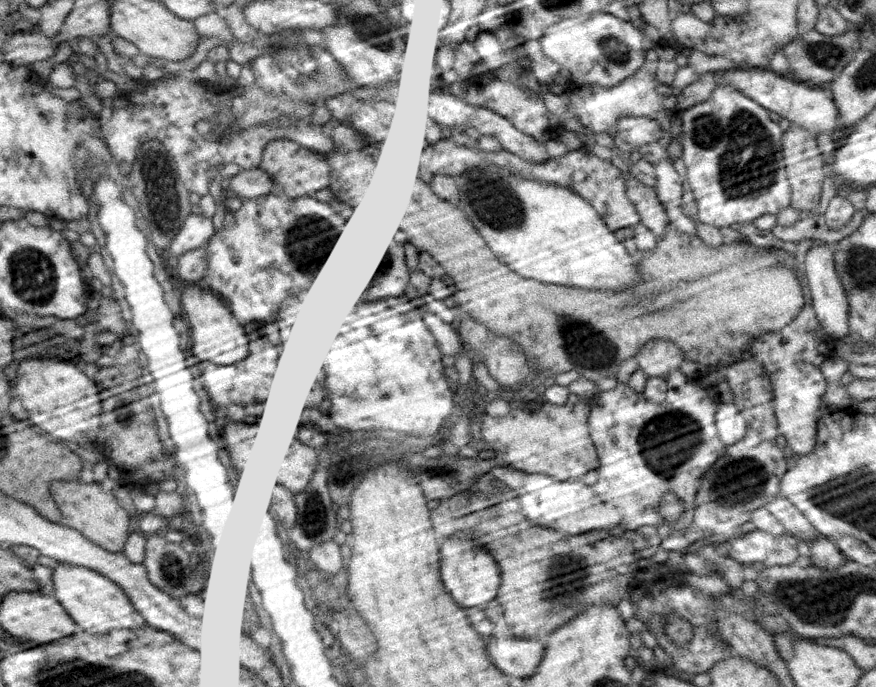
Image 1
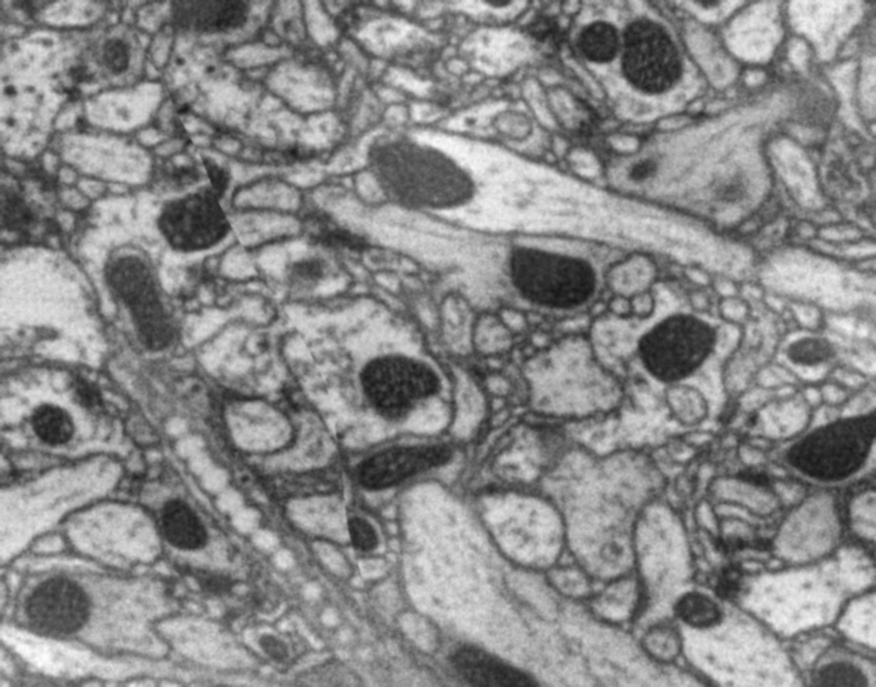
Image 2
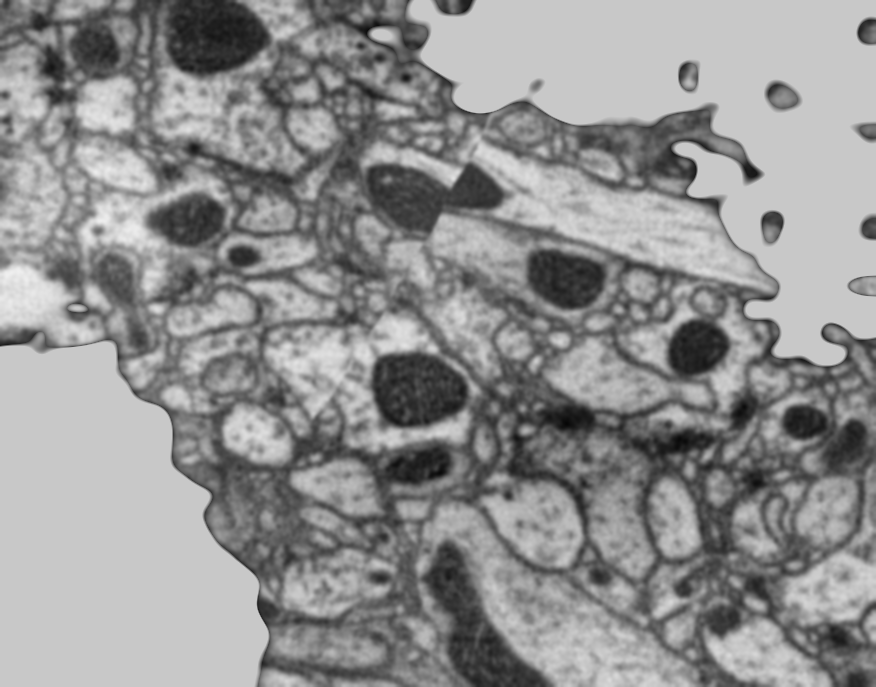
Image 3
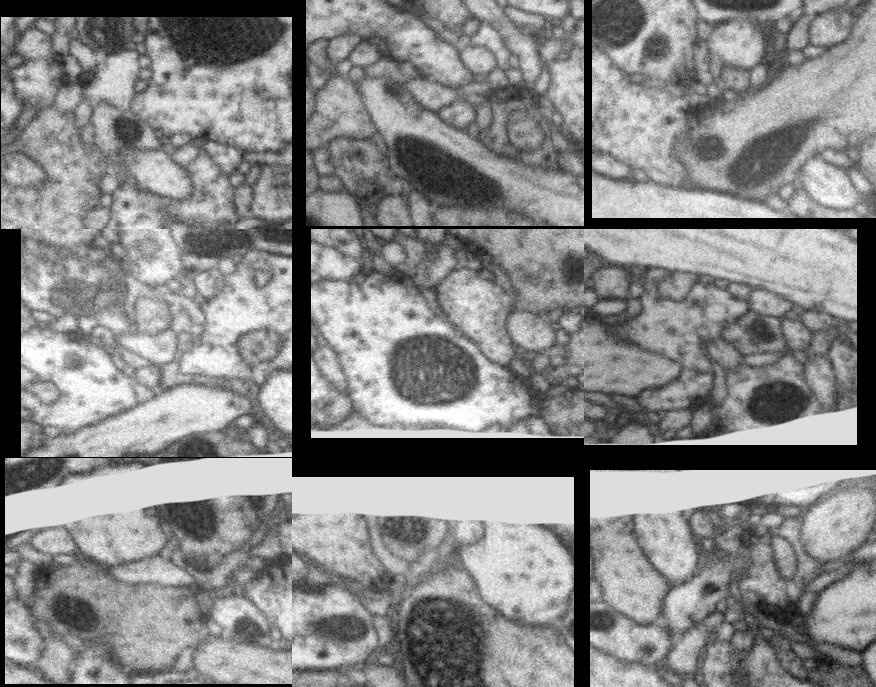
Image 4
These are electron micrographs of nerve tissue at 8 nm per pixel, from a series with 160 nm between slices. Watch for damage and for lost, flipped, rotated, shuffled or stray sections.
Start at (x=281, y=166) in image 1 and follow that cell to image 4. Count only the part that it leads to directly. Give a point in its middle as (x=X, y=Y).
(x=278, y=195)

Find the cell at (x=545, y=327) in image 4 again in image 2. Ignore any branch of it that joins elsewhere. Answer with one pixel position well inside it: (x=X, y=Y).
(x=490, y=337)

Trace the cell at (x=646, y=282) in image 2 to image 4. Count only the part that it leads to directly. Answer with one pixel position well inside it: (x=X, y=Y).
(x=609, y=283)

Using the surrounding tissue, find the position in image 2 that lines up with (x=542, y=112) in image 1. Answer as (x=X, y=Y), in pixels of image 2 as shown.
(x=442, y=76)

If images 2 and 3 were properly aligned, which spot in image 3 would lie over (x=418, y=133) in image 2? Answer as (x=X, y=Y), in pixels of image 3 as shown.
(x=415, y=162)

